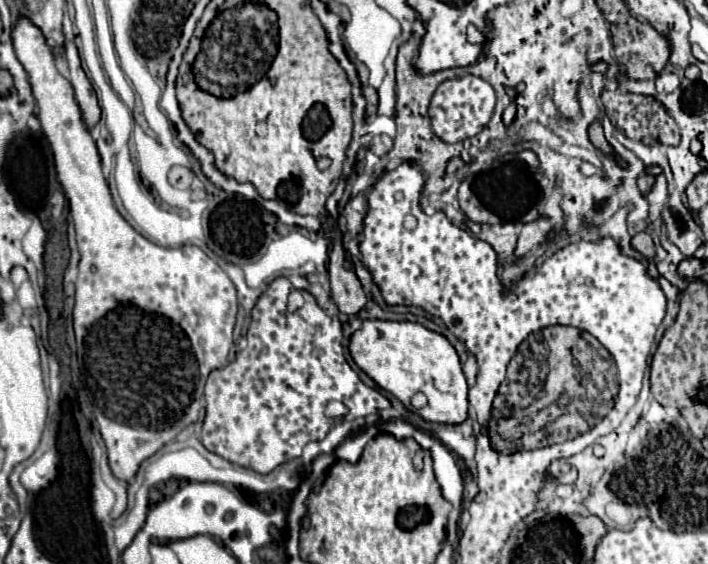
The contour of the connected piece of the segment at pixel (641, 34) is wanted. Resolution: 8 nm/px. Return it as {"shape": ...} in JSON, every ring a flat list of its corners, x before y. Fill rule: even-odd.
{"shape":[[621,18,611,26,615,56,635,80,655,78,669,58,669,44,647,22]]}

